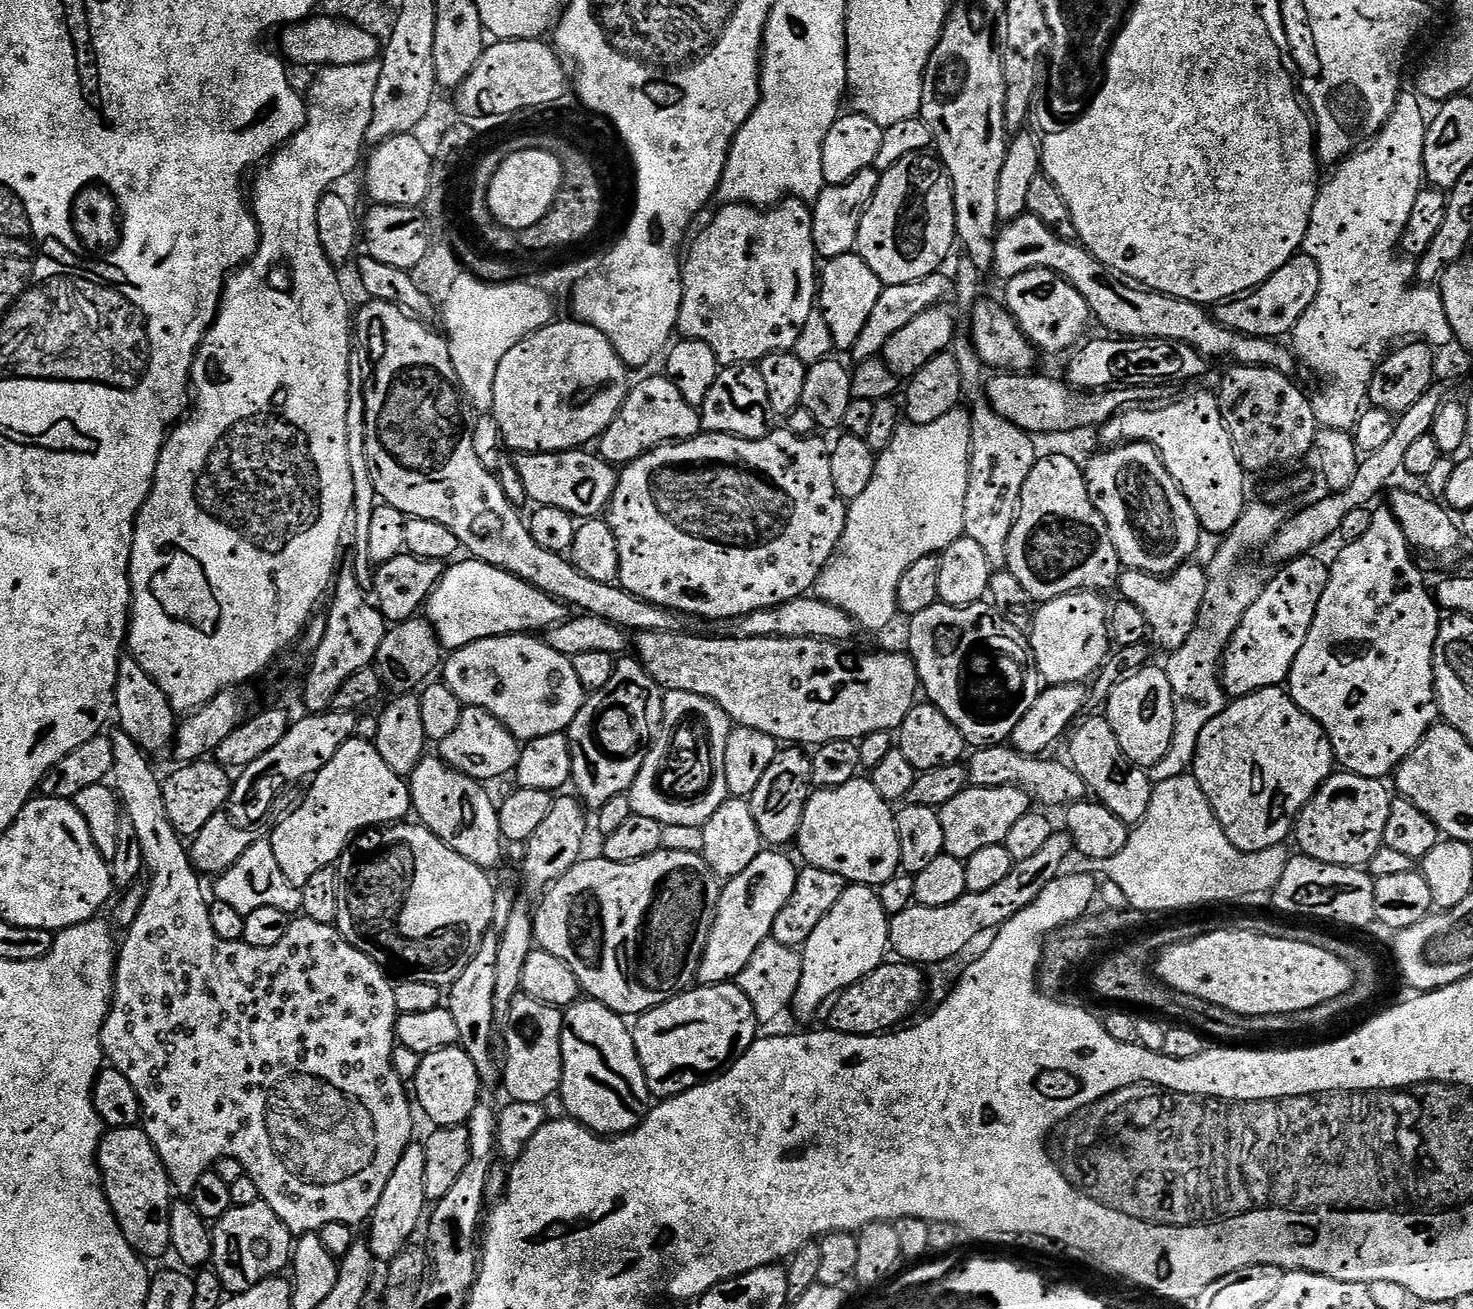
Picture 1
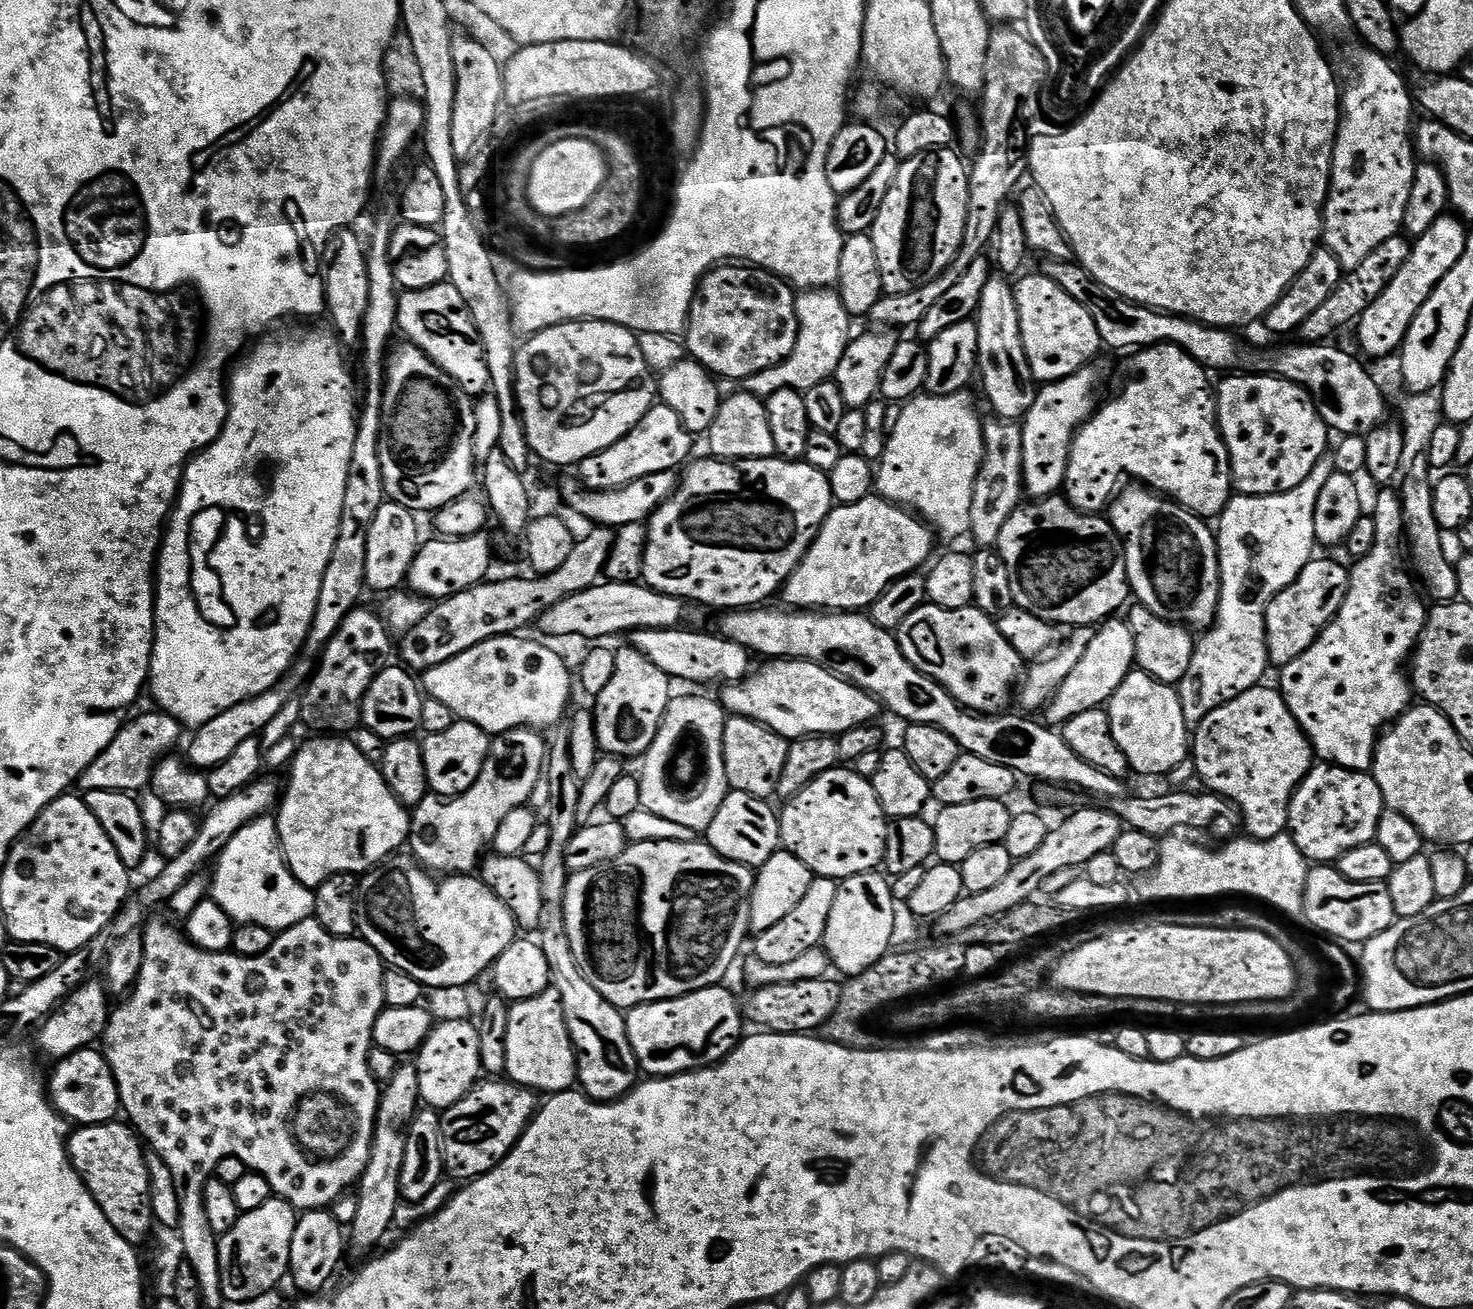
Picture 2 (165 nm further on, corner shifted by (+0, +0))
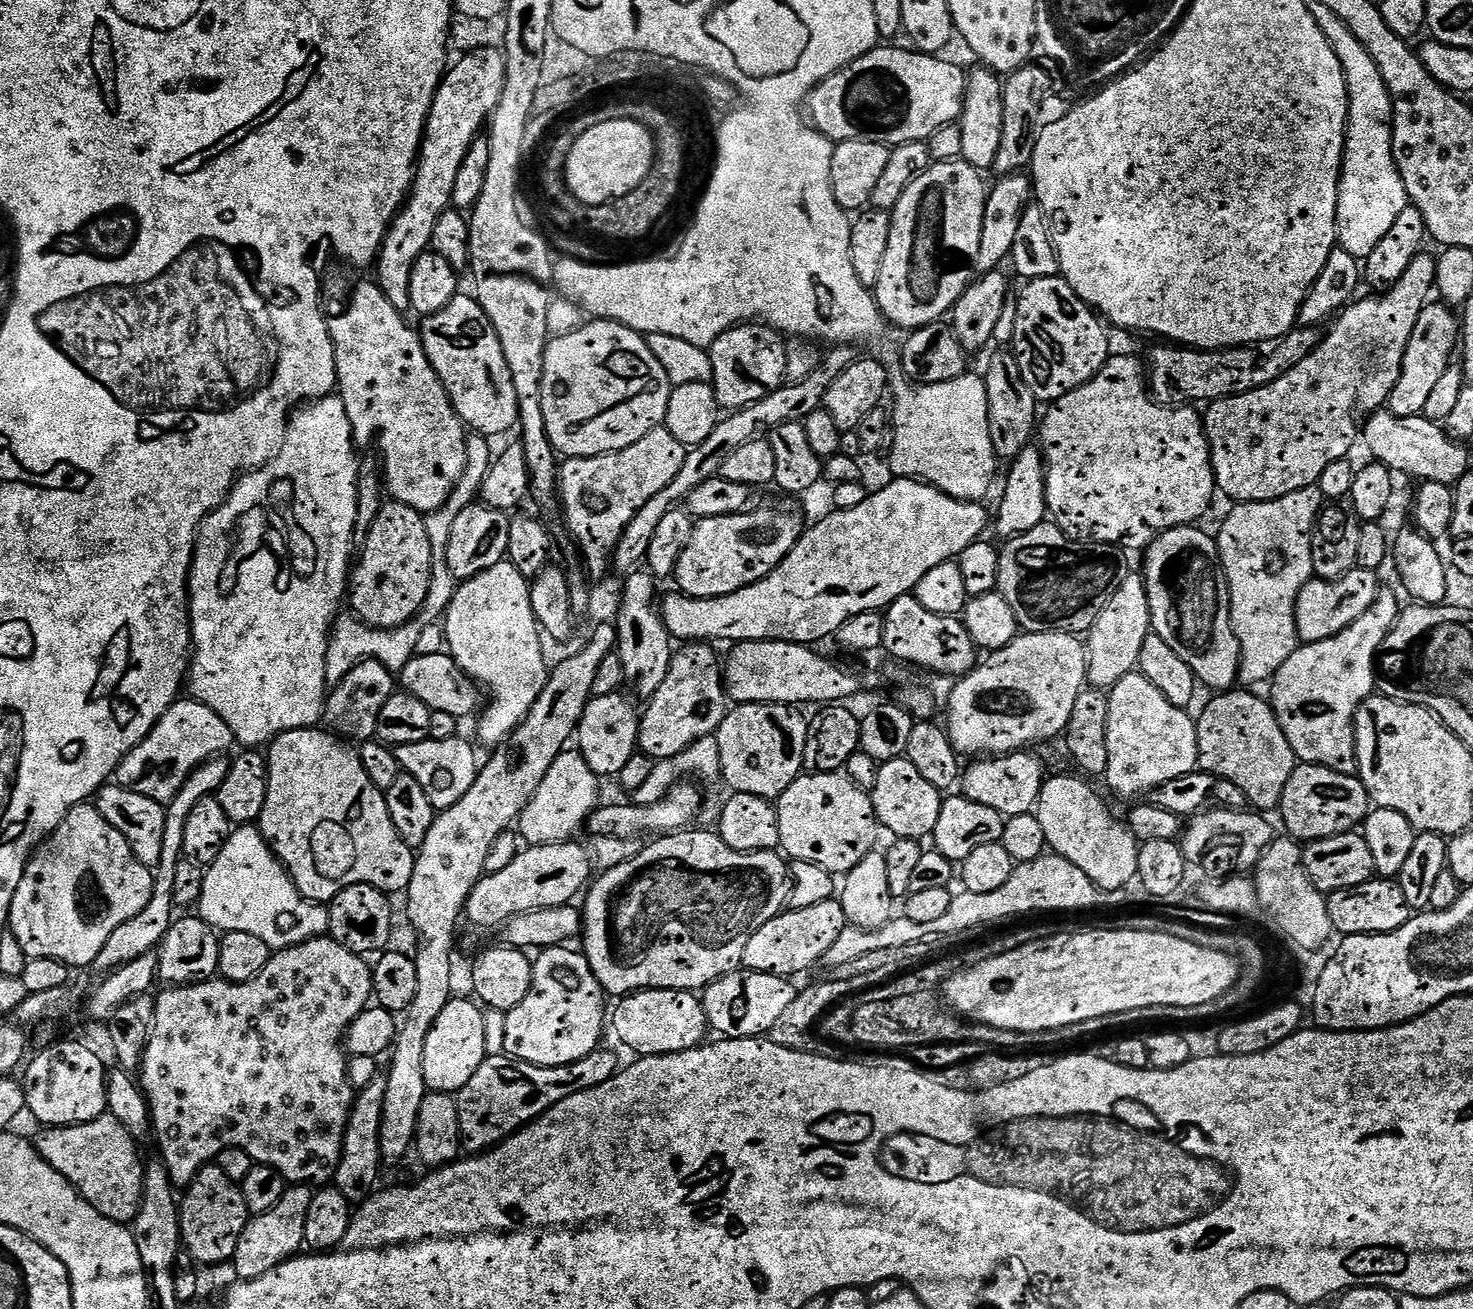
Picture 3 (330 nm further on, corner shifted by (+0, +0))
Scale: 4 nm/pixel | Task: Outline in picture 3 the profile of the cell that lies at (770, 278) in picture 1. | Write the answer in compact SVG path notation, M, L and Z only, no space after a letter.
M745 322L738 327L732 328L726 334L722 334L712 343L710 355L712 358L712 387L716 390L716 397L721 409L739 410L749 408L754 402L762 402L774 390L783 388L789 379L788 354L789 345L785 337L774 328L769 328L767 324L759 322Z

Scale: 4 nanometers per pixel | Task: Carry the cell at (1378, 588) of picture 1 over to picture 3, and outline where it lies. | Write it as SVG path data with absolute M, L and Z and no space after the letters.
M1388 590L1381 591L1374 606L1358 618L1346 630L1342 630L1334 638L1304 644L1297 647L1284 665L1278 669L1271 681L1272 696L1270 703L1276 709L1276 717L1294 750L1297 761L1305 764L1321 764L1330 770L1347 772L1357 771L1356 767L1356 712L1369 696L1376 692L1376 658L1382 642L1388 637L1388 631L1400 619L1402 604L1396 601L1396 596Z

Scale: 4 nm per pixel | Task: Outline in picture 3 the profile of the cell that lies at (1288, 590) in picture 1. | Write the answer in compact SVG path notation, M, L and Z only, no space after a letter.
M1355 567L1341 580L1322 580L1313 578L1300 591L1296 599L1296 635L1304 644L1313 644L1334 638L1346 630L1376 602L1382 591L1382 585L1375 571L1371 568Z

